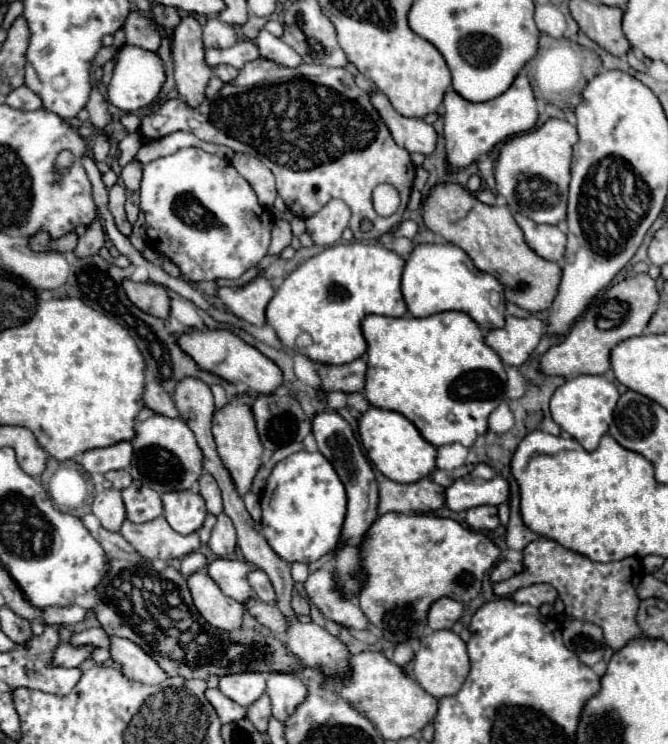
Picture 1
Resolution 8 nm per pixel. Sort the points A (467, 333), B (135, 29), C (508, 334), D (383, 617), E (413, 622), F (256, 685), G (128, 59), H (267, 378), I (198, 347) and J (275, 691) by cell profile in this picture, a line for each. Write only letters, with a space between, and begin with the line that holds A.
A
B
C
D E
F
G
H I
J

